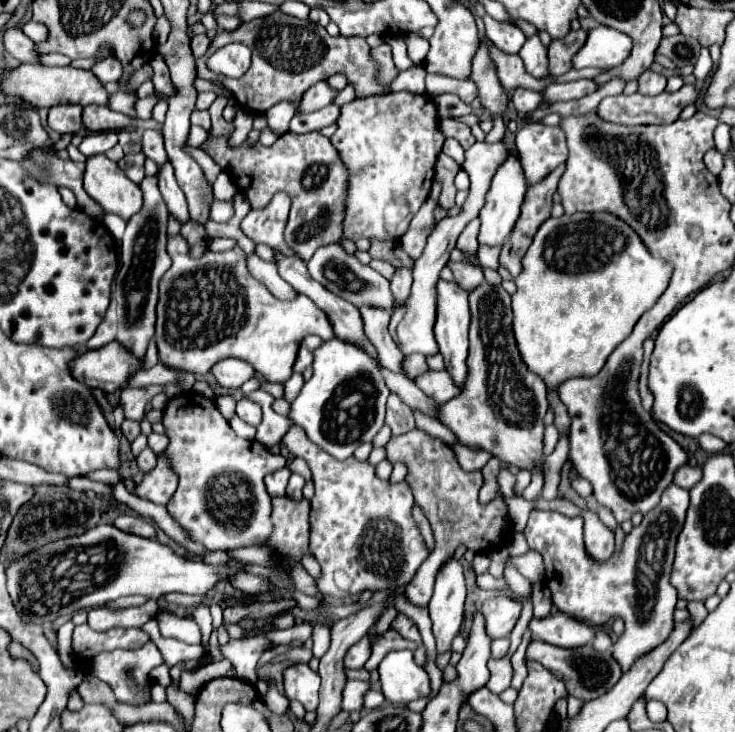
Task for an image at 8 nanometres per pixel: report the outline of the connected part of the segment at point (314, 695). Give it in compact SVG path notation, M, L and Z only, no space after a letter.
M295 664L285 670L285 696L289 700L297 700L305 706L305 710L317 710L321 678L307 664Z

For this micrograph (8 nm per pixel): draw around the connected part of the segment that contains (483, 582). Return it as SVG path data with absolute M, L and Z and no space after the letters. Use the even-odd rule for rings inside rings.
M489 574L477 576L477 586L479 586L479 588L485 588L485 590L505 590L505 588L507 588L505 580L495 580L495 578L489 576Z

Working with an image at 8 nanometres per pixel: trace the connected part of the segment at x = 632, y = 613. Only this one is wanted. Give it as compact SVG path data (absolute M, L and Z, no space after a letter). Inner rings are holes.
M677 484L669 486L661 496L657 508L643 516L641 526L633 528L625 536L623 552L615 554L609 562L597 564L593 562L583 544L583 518L567 518L559 512L543 512L533 510L525 528L525 538L531 550L537 550L545 560L545 580L553 596L553 604L587 624L601 624L609 620L611 614L623 618L625 630L623 639L613 645L613 658L619 662L623 674L637 662L641 656L657 648L659 644L669 638L675 620L675 604L677 604L677 590L669 584L673 554L677 534L685 522L685 512L689 506L689 490L679 488ZM653 552L653 556L649 556ZM657 552L657 554L655 554ZM659 558L659 572L655 574L655 586L647 586L649 590L643 592L643 582L639 588L639 570L641 560L657 560Z

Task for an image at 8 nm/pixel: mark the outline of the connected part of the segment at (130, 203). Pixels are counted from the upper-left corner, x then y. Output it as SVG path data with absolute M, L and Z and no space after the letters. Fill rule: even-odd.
M105 154L87 158L83 186L105 212L117 214L123 220L129 220L129 216L141 210L143 194L139 184L131 182L119 164Z

